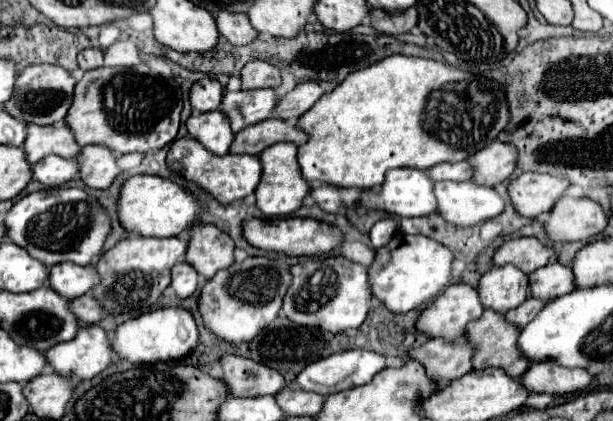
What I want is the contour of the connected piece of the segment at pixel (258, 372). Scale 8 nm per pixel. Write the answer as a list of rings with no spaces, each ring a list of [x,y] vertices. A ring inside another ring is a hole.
[[[223,356],[221,364],[223,380],[227,380],[231,396],[275,396],[285,388],[285,378],[279,372],[255,360],[243,356]]]

